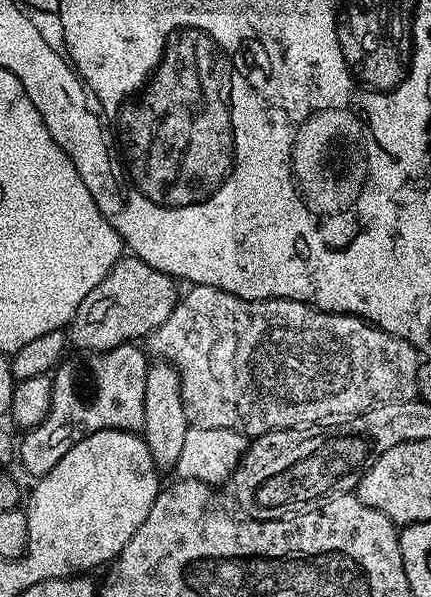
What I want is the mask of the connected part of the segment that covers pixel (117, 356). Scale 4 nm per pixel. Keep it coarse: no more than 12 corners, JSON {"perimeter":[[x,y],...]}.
{"perimeter":[[139,344],[61,360],[49,413],[18,441],[44,477],[83,437],[140,431]]}

